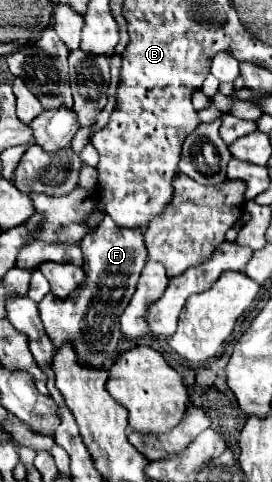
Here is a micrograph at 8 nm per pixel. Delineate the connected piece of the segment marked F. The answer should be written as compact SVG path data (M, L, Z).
M106 216L96 230L82 238L80 248L84 254L84 284L66 300L46 294L38 304L38 310L46 334L52 338L56 348L66 340L72 340L80 360L92 366L102 366L106 360L116 356L116 346L120 340L120 314L136 290L138 276L148 262L148 252L144 248L142 228L116 228L116 222L110 216Z

